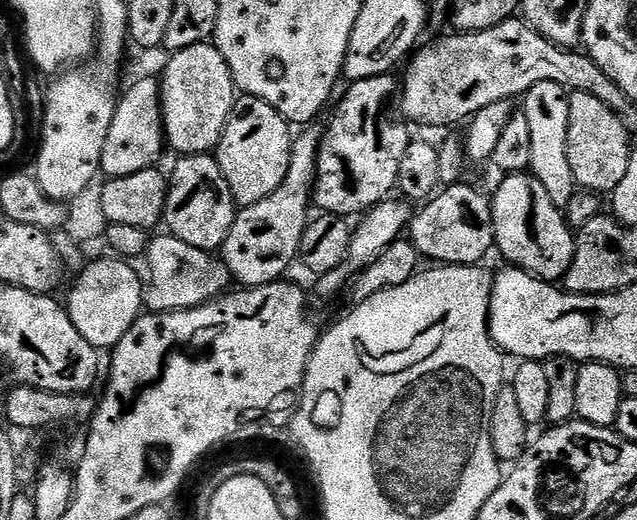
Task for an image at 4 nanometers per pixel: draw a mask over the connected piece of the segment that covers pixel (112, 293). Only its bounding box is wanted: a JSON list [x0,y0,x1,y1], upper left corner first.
[65,257,144,351]

